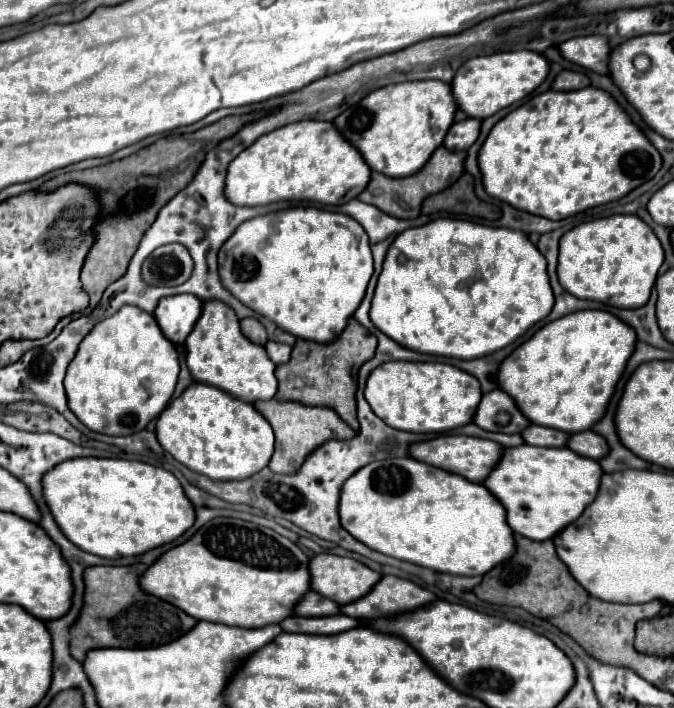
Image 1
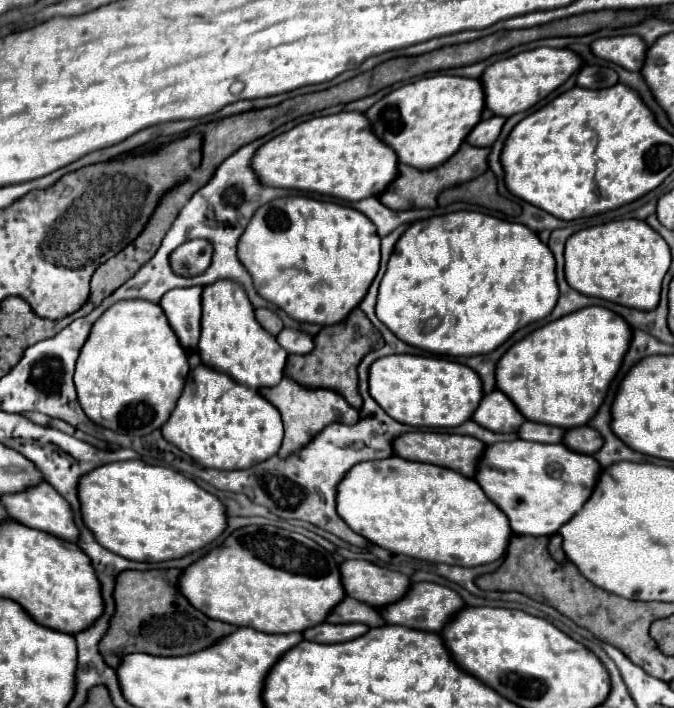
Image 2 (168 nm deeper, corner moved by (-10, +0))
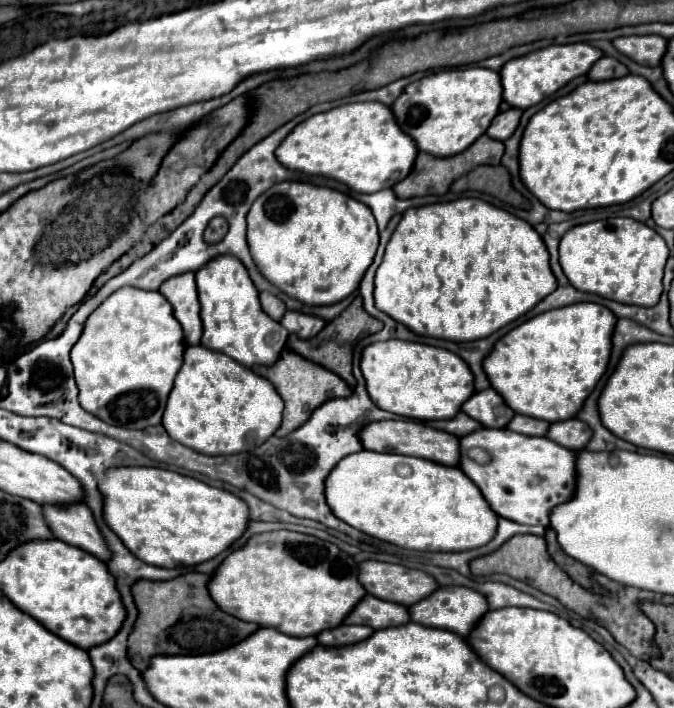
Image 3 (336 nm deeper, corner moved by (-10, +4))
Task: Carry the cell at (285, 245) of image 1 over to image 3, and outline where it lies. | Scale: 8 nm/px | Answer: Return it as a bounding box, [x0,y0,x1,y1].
[247,180,379,306]

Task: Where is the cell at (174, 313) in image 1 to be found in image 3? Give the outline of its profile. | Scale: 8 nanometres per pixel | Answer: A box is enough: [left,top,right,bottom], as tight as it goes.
[159,272,203,346]

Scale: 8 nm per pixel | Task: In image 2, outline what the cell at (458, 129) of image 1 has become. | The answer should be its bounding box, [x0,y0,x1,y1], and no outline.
[467,116,505,146]

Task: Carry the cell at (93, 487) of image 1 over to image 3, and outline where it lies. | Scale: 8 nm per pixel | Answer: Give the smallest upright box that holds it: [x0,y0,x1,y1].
[101,468,249,568]

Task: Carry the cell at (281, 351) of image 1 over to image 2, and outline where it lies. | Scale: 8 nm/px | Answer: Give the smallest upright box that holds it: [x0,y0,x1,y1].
[277,328,313,354]

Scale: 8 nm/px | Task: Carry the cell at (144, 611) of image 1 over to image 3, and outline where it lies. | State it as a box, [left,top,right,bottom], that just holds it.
[129,572,259,670]

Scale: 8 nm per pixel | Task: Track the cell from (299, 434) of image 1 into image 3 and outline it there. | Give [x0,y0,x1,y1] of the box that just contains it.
[253,350,351,436]

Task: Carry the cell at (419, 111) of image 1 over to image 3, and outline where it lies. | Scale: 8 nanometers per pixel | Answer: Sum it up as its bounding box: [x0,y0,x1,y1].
[391,68,503,156]

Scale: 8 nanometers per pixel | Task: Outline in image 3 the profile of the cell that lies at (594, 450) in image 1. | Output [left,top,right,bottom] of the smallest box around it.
[547,418,591,452]

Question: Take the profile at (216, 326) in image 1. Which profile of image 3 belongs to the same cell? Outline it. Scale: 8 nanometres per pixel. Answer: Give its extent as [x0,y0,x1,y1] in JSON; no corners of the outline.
[195,256,289,368]

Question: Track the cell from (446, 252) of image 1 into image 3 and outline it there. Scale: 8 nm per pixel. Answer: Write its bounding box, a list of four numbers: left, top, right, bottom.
[375,198,557,342]

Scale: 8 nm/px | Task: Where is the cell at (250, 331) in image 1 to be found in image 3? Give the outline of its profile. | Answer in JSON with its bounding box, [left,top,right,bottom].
[261,292,285,320]

